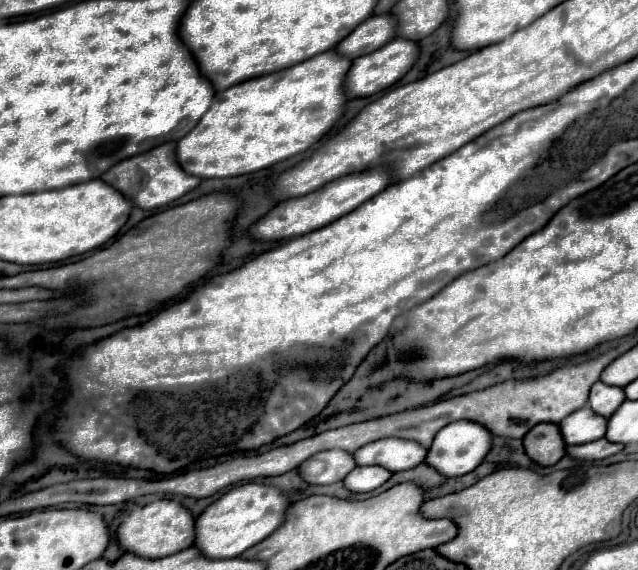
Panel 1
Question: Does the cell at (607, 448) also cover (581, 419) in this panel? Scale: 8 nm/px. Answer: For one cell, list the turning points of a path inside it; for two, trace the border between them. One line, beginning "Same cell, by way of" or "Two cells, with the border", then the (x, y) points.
Two cells, with the border (567, 447), (587, 444), (588, 442), (594, 442), (594, 440), (599, 440), (600, 438), (605, 437)

